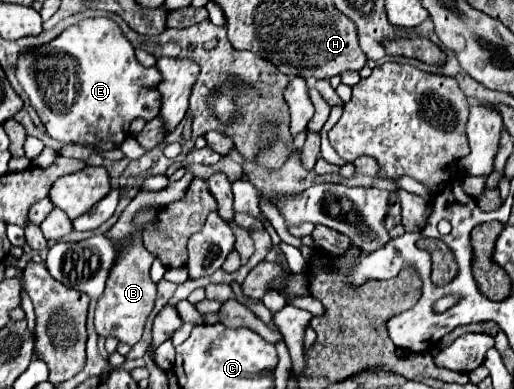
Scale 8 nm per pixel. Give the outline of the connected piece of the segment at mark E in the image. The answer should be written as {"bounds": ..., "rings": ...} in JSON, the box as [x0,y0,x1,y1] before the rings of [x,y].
{"bounds":[16,18,160,150],"rings":[[[86,18],[68,26],[48,44],[20,52],[16,78],[38,112],[44,130],[64,144],[78,142],[102,150],[120,148],[128,136],[130,122],[134,118],[152,120],[160,108],[160,92],[156,88],[160,74],[156,68],[138,64],[130,40],[112,18]]]}

